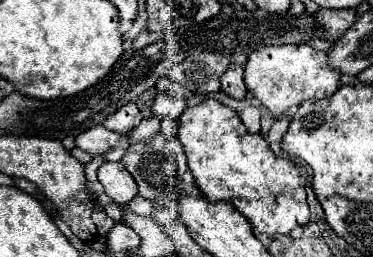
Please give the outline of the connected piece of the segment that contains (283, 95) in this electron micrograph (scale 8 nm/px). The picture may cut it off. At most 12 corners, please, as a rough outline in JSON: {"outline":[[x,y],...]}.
{"outline":[[310,44],[262,46],[244,82],[276,118],[330,98],[340,74]]}

